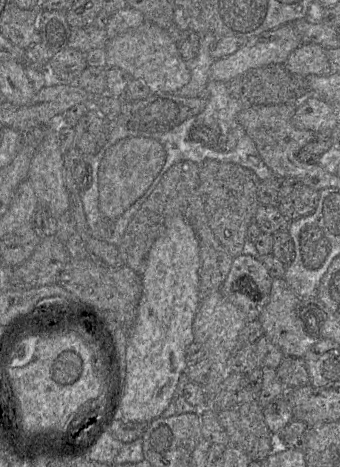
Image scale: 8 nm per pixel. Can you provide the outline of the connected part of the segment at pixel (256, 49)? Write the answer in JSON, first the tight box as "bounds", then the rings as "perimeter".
{"bounds":[209,24,301,83],"perimeter":[[[292,24],[248,38],[235,53],[214,61],[209,81],[229,83],[249,70],[269,64],[284,64],[301,40]]]}

